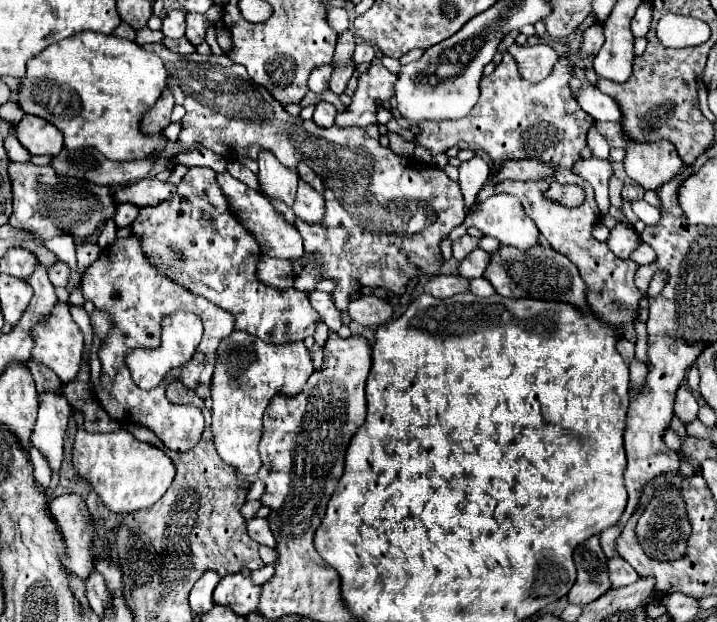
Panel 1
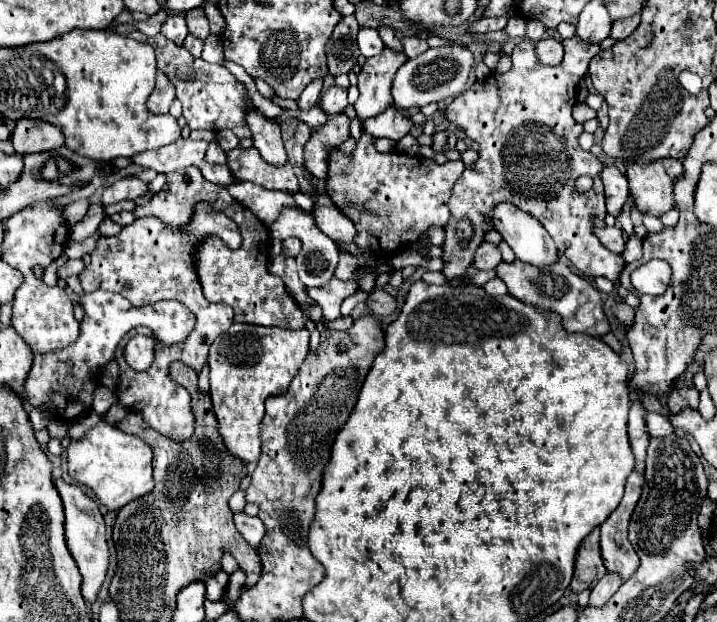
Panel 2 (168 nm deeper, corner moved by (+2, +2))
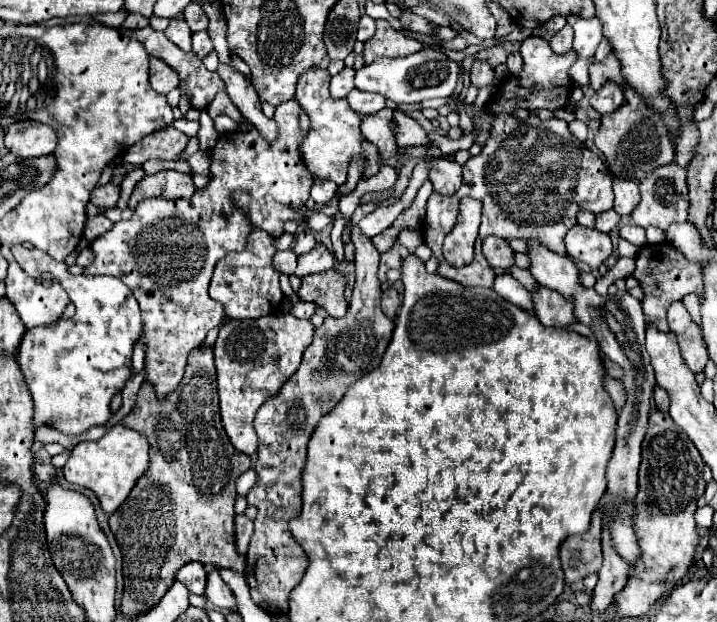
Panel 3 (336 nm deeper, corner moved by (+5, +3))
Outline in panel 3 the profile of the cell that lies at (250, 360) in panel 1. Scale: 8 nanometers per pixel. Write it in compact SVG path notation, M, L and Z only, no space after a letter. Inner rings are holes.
M279 313L249 321L231 321L219 331L219 337L215 341L215 363L220 414L223 417L223 427L239 453L255 455L255 411L299 369L301 355L313 339L313 331L315 327L311 321L297 319L291 313Z

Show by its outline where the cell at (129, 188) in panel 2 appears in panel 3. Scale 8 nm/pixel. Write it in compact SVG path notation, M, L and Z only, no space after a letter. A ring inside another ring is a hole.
M113 183L99 185L91 191L91 203L97 205L99 209L111 209L119 201L119 187Z

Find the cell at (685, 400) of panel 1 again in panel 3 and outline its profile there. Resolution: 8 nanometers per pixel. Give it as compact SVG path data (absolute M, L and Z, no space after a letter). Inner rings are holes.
M655 387L655 393L653 393L653 399L655 399L655 405L659 411L667 411L669 409L669 393L663 389L663 387Z

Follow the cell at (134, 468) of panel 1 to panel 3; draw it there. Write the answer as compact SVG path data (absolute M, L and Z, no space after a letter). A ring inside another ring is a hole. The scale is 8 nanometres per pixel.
M119 423L99 441L79 443L71 451L71 455L63 467L63 473L65 473L67 483L83 487L83 489L91 489L97 495L101 509L105 513L113 513L127 499L129 491L137 483L137 479L147 471L147 467L149 467L147 439L141 433L127 429Z

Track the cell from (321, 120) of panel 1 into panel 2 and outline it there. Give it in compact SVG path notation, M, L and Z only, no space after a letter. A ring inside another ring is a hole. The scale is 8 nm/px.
M330 86L330 88L322 94L318 106L320 106L326 114L340 114L340 112L344 112L344 108L348 106L348 102L346 102L346 90L344 90L344 88L338 88L338 86Z

